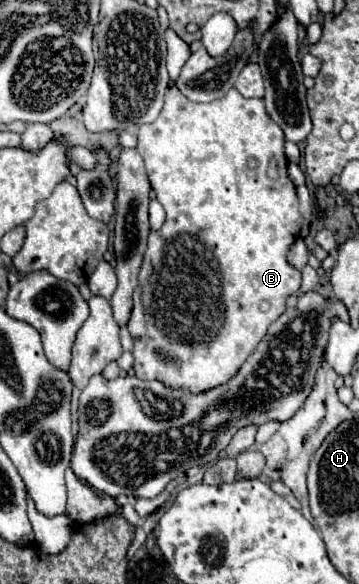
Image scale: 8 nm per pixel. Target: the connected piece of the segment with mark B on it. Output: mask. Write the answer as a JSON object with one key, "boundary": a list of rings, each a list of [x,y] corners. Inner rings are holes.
{"boundary":[[[173,84],[167,88],[165,106],[163,106],[159,118],[151,124],[143,124],[139,128],[137,138],[139,138],[137,150],[145,160],[151,188],[155,190],[157,200],[163,204],[165,212],[167,212],[167,220],[165,220],[161,230],[149,234],[149,244],[147,244],[149,256],[145,256],[141,272],[139,272],[139,280],[147,280],[147,282],[145,284],[139,282],[137,290],[133,292],[133,312],[131,312],[131,318],[127,324],[129,334],[133,338],[133,344],[135,344],[135,348],[133,348],[135,366],[133,368],[135,368],[137,378],[141,378],[141,380],[157,380],[157,382],[165,384],[167,388],[179,388],[179,390],[185,390],[191,394],[207,392],[211,388],[227,384],[239,372],[243,362],[255,352],[257,344],[267,334],[269,324],[275,322],[287,310],[287,306],[285,306],[287,296],[297,294],[297,290],[301,286],[301,272],[295,270],[287,262],[289,246],[297,240],[299,230],[301,230],[301,214],[299,214],[295,186],[287,174],[285,136],[283,136],[283,130],[267,116],[263,98],[245,98],[235,88],[231,88],[223,98],[217,98],[217,100],[207,102],[207,104],[197,104],[197,102],[191,102],[189,98],[185,98],[179,92],[179,88]]]}

